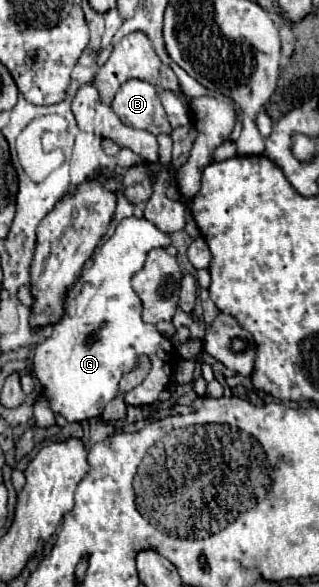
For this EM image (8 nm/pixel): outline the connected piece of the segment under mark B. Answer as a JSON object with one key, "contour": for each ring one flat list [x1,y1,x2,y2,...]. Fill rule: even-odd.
{"contour":[[124,81,112,101,112,109,128,127,144,129,154,135,172,131,156,87,146,81]]}

